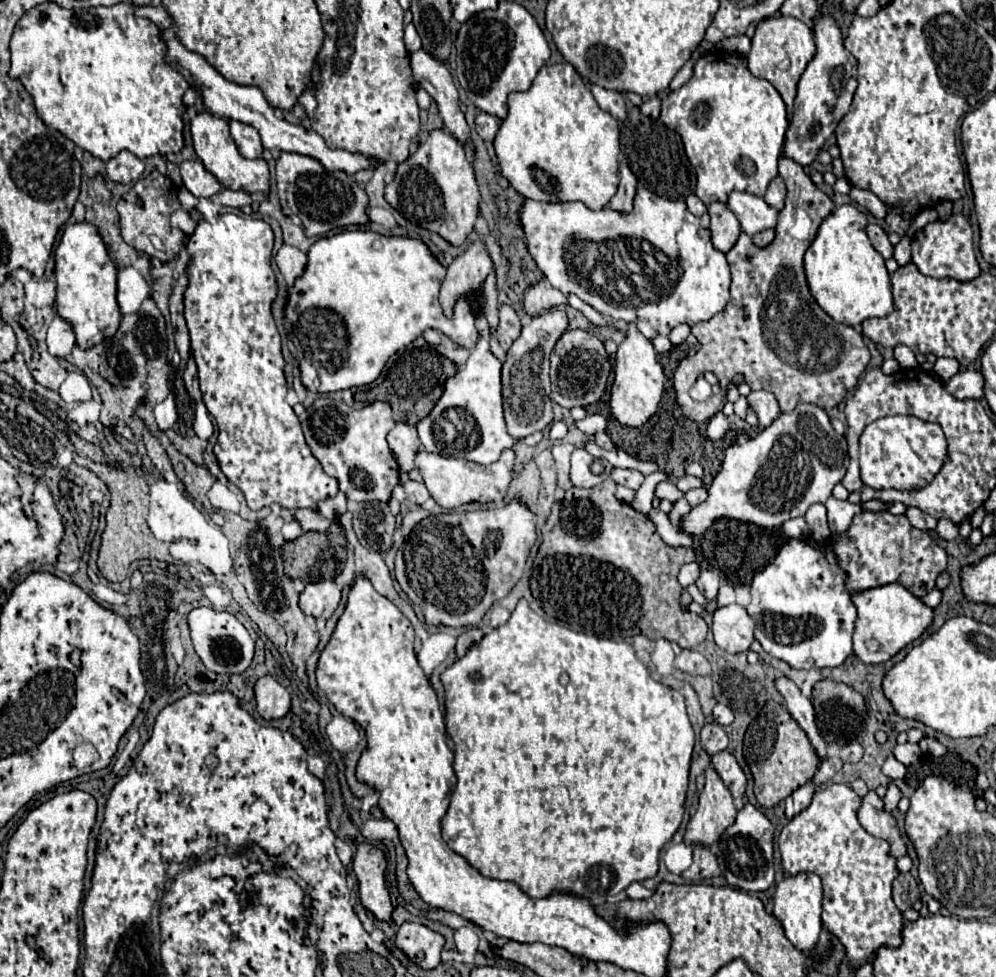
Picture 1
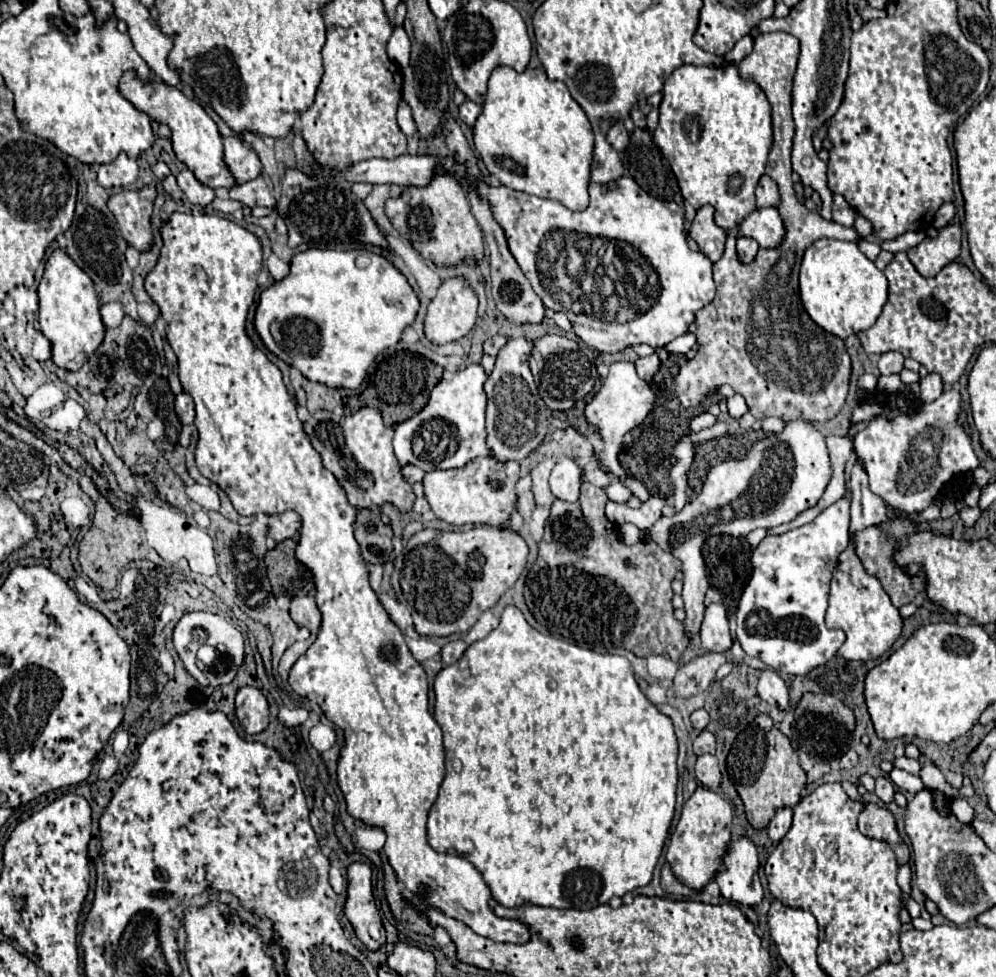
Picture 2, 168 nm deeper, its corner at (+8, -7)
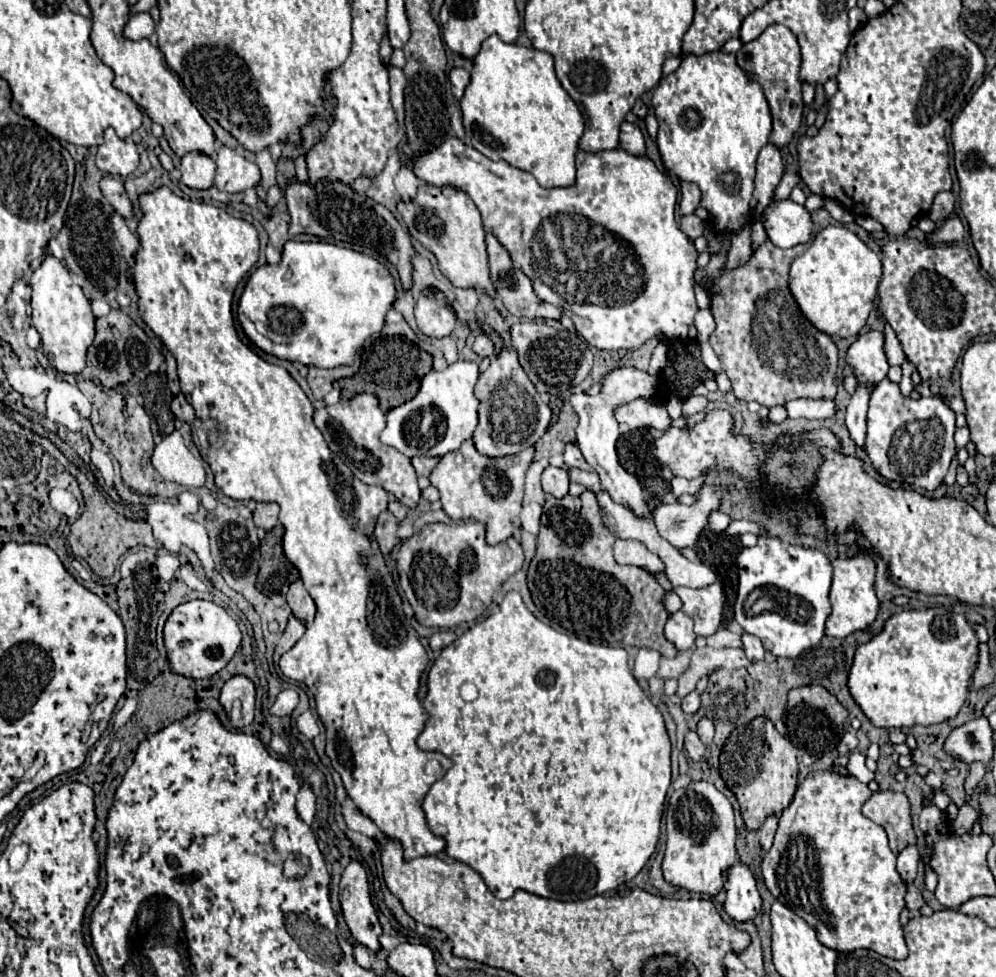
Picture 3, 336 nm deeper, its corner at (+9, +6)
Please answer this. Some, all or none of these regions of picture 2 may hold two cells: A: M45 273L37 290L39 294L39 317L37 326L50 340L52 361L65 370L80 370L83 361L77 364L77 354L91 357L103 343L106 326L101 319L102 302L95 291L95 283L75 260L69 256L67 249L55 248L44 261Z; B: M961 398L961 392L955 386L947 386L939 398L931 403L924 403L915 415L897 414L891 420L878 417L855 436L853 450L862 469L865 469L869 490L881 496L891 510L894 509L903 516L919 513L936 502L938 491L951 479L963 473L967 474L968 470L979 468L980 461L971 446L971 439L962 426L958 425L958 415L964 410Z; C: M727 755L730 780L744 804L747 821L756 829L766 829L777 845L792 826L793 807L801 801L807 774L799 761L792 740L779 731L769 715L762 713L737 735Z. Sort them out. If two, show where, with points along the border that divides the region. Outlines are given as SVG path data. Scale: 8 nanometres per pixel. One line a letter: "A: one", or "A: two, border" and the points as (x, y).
A: one
B: one
C: two, border (792, 807), (780, 807), (770, 818), (766, 828)

